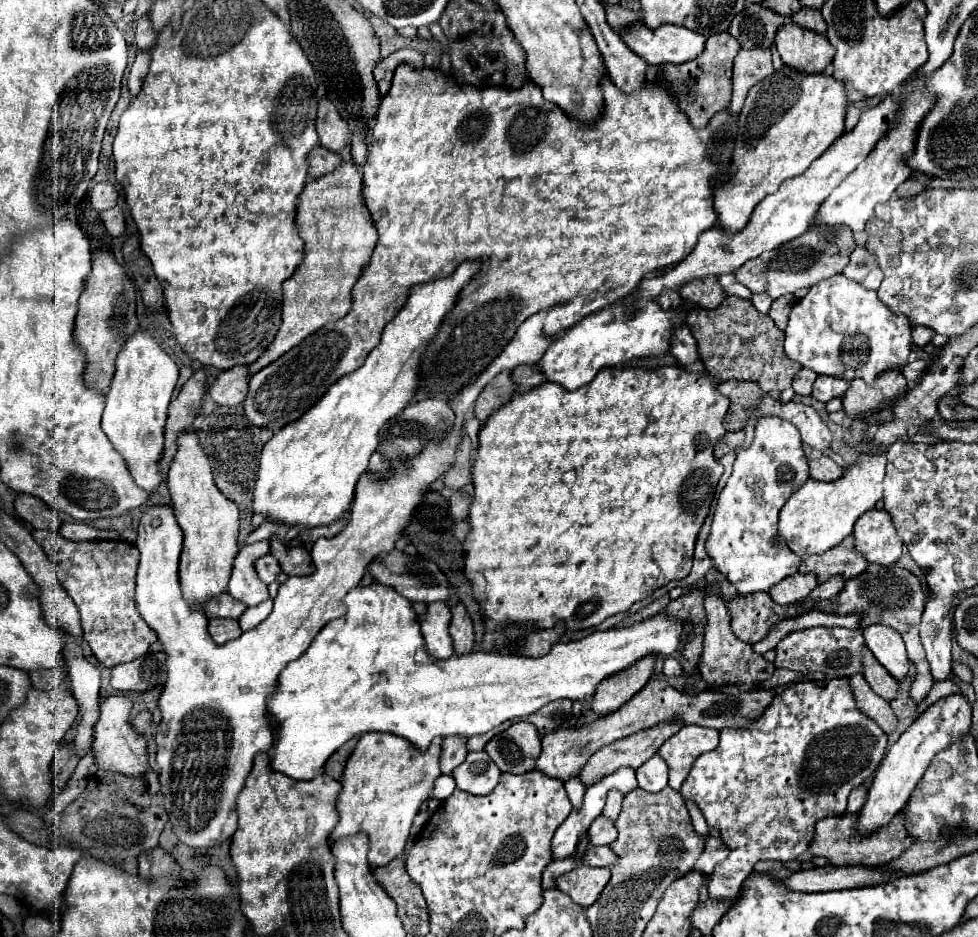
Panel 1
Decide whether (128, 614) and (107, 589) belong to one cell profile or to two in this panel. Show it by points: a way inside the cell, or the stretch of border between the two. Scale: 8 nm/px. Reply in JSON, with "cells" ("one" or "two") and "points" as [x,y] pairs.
{"cells":"one","points":[[121,607]]}

